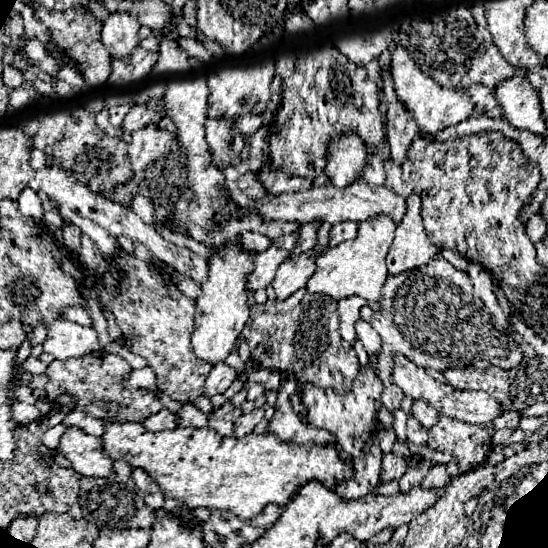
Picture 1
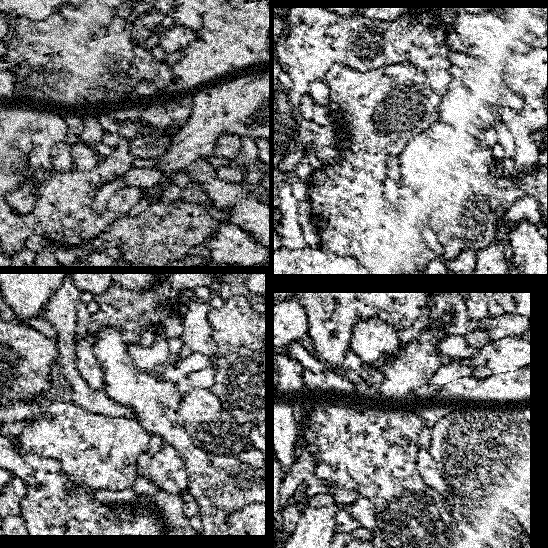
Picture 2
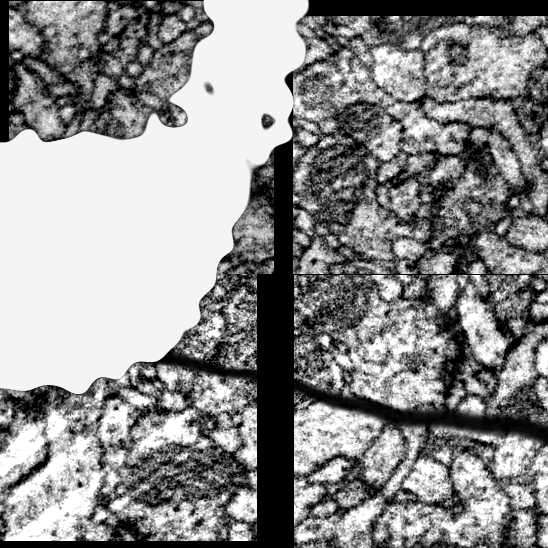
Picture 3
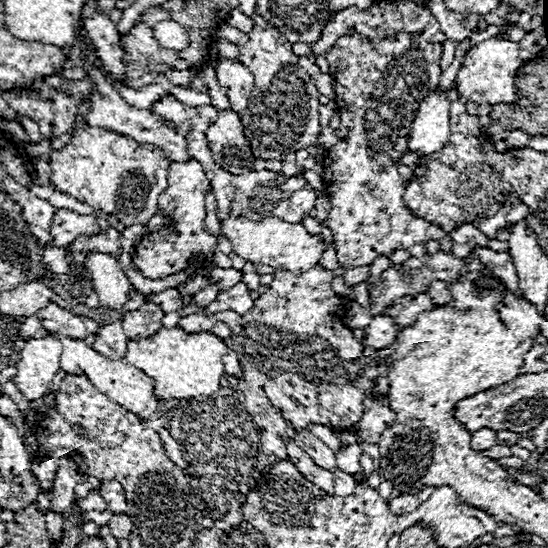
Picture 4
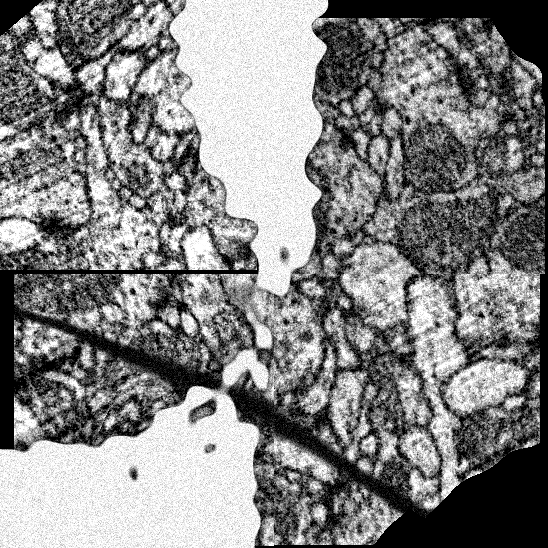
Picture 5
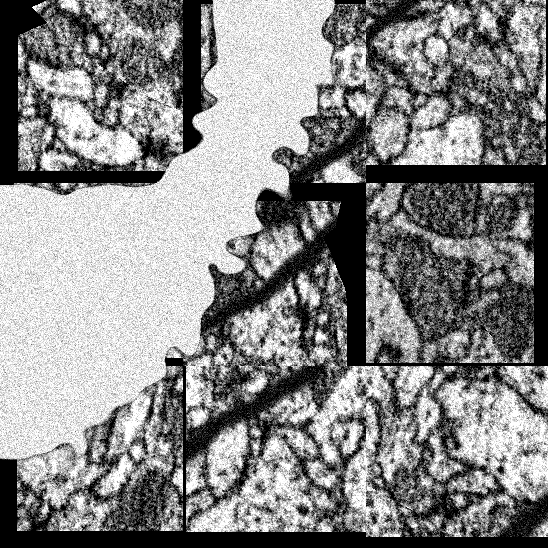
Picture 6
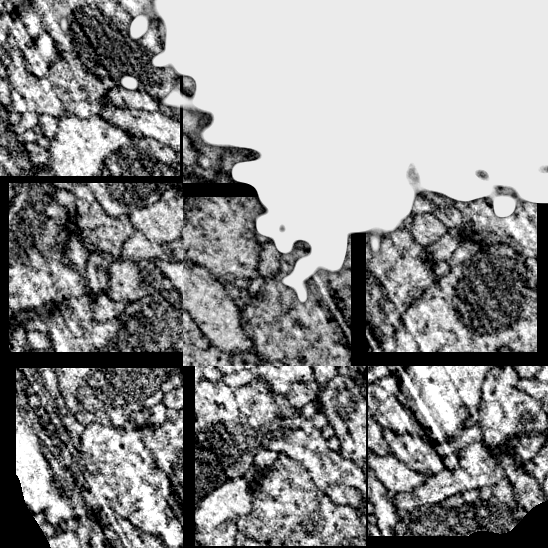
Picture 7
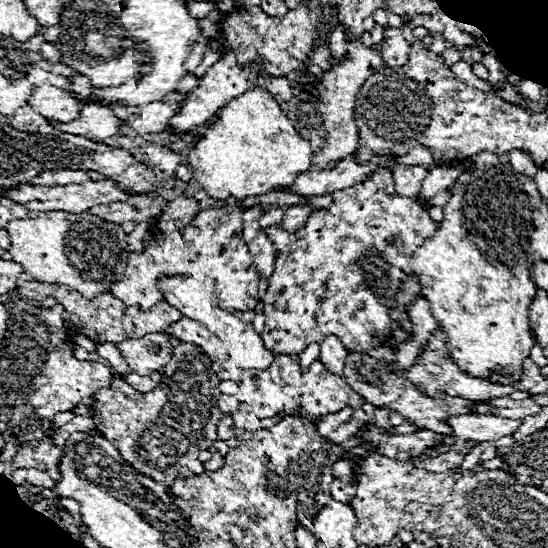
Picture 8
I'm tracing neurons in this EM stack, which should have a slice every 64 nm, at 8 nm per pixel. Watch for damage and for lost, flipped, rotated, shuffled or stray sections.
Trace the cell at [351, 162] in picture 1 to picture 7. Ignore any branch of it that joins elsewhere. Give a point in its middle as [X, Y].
[165, 128]

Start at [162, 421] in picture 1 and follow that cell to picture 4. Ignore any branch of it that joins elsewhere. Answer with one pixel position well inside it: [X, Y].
[468, 237]

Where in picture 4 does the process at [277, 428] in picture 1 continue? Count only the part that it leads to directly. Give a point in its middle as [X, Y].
[288, 348]

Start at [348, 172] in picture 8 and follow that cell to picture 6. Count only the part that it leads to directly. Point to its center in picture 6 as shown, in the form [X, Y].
[385, 203]

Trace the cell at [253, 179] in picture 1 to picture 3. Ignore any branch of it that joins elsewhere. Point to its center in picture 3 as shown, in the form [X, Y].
[355, 44]

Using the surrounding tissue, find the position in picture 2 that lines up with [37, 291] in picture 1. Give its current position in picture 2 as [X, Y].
[392, 119]

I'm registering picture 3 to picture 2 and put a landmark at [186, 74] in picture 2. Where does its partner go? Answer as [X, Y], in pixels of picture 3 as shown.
[77, 508]

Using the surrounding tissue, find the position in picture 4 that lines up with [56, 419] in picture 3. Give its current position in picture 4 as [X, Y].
[434, 429]

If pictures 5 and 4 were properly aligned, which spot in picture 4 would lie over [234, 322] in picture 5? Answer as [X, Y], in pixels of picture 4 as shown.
[262, 205]

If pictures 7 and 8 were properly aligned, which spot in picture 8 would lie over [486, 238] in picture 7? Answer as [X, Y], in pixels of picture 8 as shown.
[463, 156]

